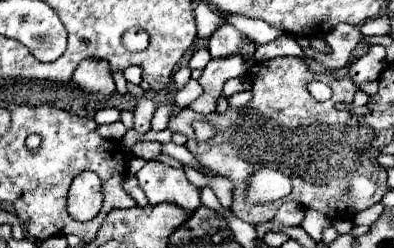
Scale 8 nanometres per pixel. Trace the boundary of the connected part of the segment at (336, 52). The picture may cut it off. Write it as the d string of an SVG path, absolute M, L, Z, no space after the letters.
M338 24L334 30L326 34L326 40L332 48L332 54L318 54L314 62L326 66L326 68L342 68L350 62L352 50L362 42L364 34L360 32L360 26L348 26L348 24Z

